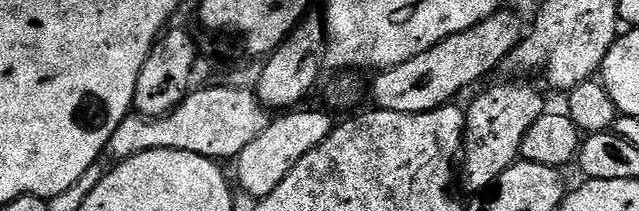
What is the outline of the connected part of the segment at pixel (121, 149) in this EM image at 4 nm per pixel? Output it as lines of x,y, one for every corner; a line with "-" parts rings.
225,83
212,85
209,89
193,88
185,97
181,105
174,106
168,110
166,115
161,117
141,117
139,115
130,115
114,131
110,139
106,153
113,162
119,163
125,161
127,157
133,157
146,151
155,149
173,149
174,151
190,151
203,157
221,159
220,157
229,157
235,159
239,157
240,152
246,147
246,143
254,143
262,131
266,131
270,120
270,110
268,106
260,102
260,96
251,88
236,88

